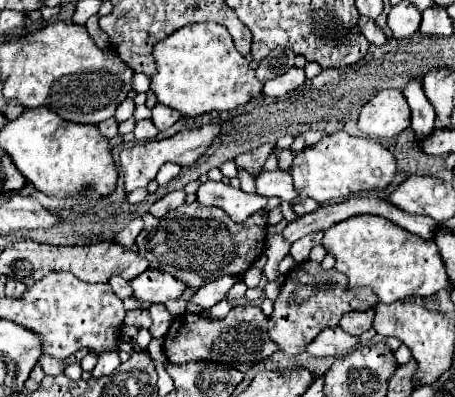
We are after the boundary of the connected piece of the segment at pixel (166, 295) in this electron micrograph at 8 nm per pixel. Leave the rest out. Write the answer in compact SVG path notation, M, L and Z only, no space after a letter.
M146 269L142 275L130 281L132 297L140 303L166 303L168 299L178 299L186 285L182 285L170 273Z

